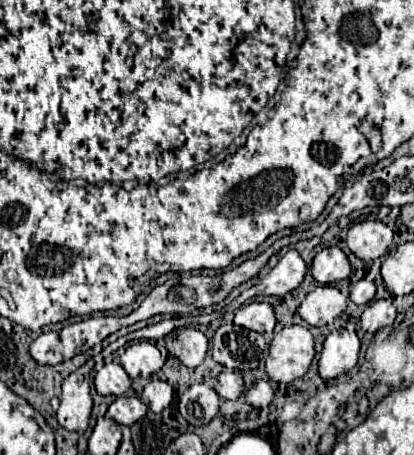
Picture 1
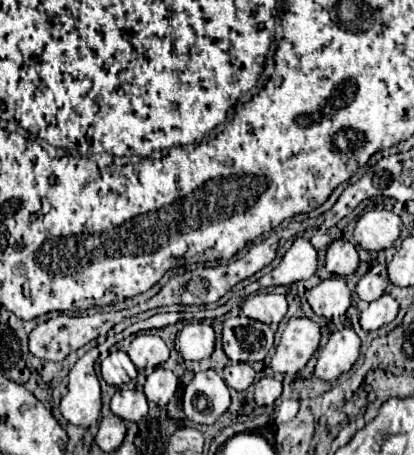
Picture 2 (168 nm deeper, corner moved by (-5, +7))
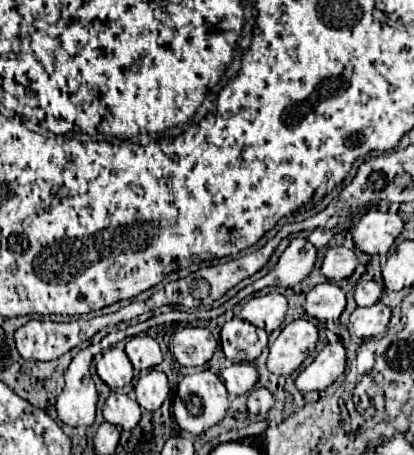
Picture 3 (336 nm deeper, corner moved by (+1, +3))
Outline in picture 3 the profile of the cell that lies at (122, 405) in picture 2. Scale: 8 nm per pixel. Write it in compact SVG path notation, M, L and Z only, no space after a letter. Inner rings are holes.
M112 392L106 398L102 408L104 420L120 426L122 430L132 430L140 422L140 406L136 400L130 400L124 392Z

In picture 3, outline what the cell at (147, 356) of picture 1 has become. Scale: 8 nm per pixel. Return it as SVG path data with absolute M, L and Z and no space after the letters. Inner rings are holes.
M134 336L126 342L126 354L134 366L134 370L140 374L150 372L154 366L162 362L160 346L154 338L148 336Z

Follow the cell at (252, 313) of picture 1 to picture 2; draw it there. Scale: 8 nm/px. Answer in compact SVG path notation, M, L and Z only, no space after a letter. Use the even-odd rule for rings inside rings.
M252 294L242 302L244 316L248 316L252 320L260 320L260 322L272 326L272 330L284 318L286 308L288 308L286 296L282 296L282 294Z

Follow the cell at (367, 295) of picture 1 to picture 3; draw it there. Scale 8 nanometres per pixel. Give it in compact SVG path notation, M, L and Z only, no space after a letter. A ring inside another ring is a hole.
M358 282L356 284L354 298L356 298L358 306L372 306L380 300L380 296L382 296L382 286L378 286L376 282Z

